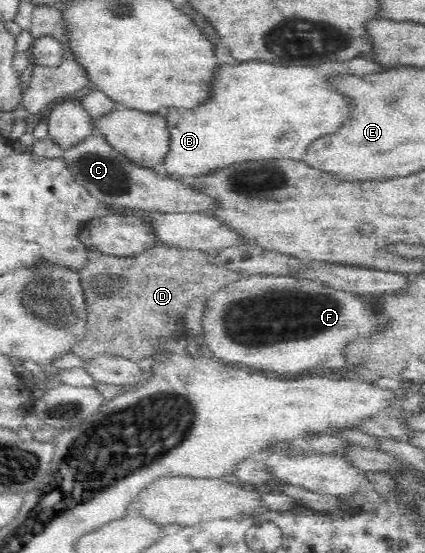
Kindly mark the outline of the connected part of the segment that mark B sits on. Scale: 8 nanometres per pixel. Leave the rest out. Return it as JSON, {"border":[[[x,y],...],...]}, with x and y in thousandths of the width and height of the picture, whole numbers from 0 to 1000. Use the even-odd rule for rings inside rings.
{"border":[[[824,108],[824,112],[767,112],[753,119],[664,119],[631,112],[569,112],[560,119],[513,119],[501,156],[501,170],[489,184],[456,199],[398,199],[393,235],[398,235],[398,273],[381,293],[398,315],[412,322],[438,325],[482,320],[489,311],[544,302],[560,293],[579,293],[579,286],[701,286],[720,278],[720,260],[739,257],[748,242],[767,242],[767,235],[786,235],[795,221],[805,221],[805,206],[814,206],[814,177],[805,170],[786,170],[786,163],[767,163],[767,148],[758,148],[758,134],[776,134],[776,127],[880,127],[894,119],[889,112],[866,108]]]}

